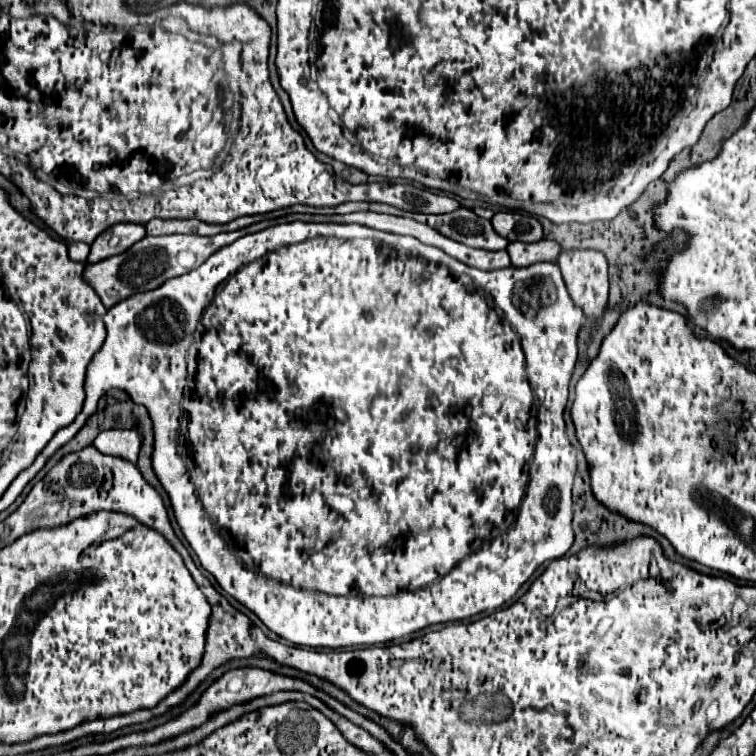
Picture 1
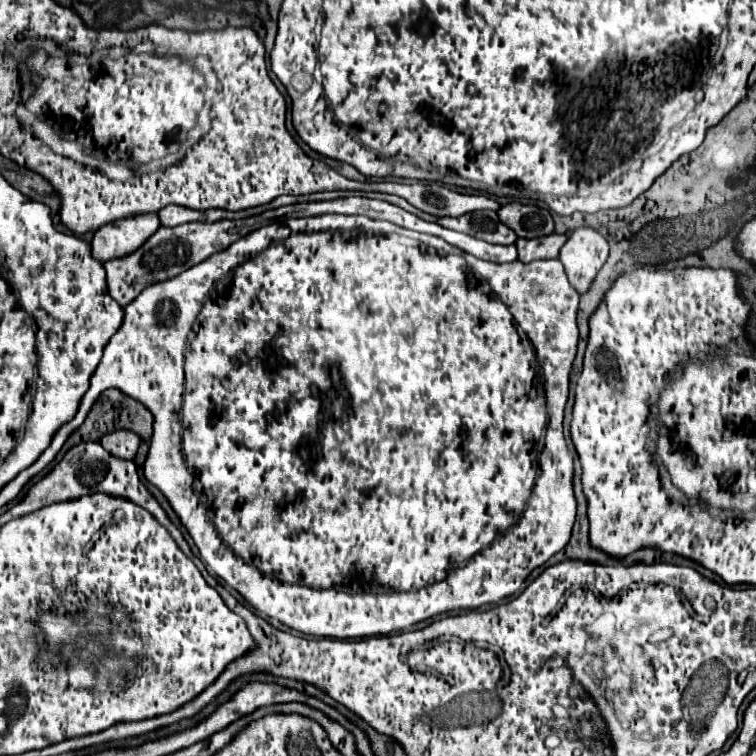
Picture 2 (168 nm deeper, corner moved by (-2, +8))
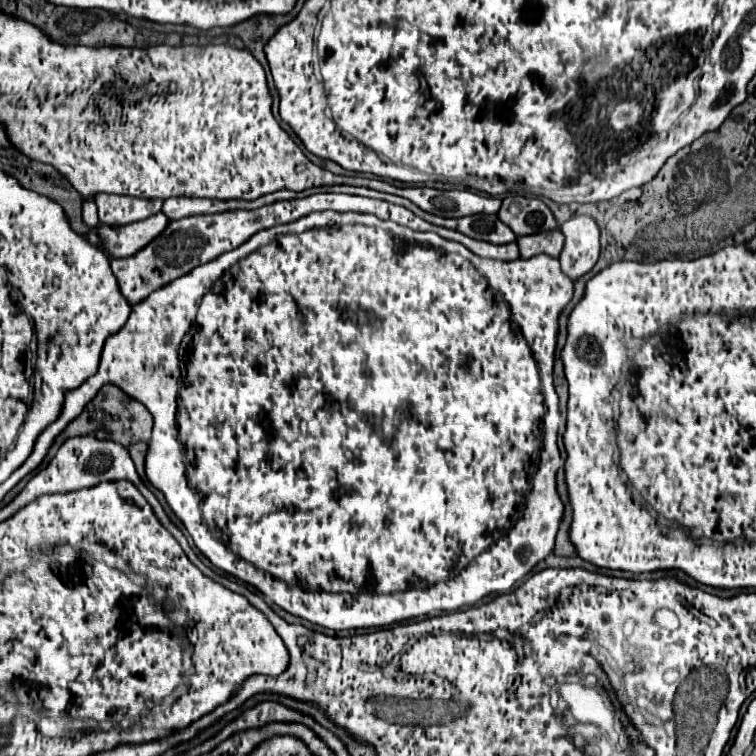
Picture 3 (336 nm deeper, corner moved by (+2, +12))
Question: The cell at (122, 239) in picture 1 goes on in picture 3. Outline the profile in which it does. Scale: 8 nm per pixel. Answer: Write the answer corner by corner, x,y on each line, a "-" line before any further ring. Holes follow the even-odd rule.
159,212
147,220
125,224
125,226
101,226
99,234
103,238
103,250
109,258
129,258
135,256
145,244
159,236
169,224
169,218

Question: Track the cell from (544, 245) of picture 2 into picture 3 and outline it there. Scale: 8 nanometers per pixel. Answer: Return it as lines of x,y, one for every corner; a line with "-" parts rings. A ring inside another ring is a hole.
557,228
551,232
521,236
521,238
517,238
517,244
521,248
521,258
531,258
537,254
549,254
549,256
557,258
561,254
565,238
563,238
563,232

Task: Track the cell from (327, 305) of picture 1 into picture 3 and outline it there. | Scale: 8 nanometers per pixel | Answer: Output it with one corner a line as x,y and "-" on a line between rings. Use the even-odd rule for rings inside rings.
315,212
313,216
303,216
293,224
257,232
257,236
251,236
245,244
241,244
241,248
235,248
233,252
225,252
217,260
209,264
201,264
199,268
193,268
189,274
173,280
161,290
155,290
153,296
135,304
127,324
119,332
109,336
109,340
105,342
97,374
85,380
85,384
75,388
73,392
67,392
63,408
85,408
93,400
97,390
109,382
117,384
125,394
145,404
155,420
153,438
149,442
149,452
145,458
145,472
149,482
165,494
171,510
183,522
199,552
207,556
213,566
233,574
237,580
245,584
255,586
263,594
263,598
275,602
289,614
295,614
323,628
340,631
351,630
351,628
381,628
401,620
435,616
439,612
455,612
461,606
473,606
475,602
479,602
481,598
493,592
497,594
509,592
509,588
517,580
521,580
539,560
549,556
555,546
555,534
559,530
559,522
563,516
563,502
559,500
559,494
555,488
555,474
557,470
564,467
565,460
562,459
557,445
563,418
559,410
559,398
553,388
553,360
555,360
555,346
557,346
557,320
561,310
569,304
571,296
573,296
573,282
569,280
569,276
561,272
559,260
547,254
539,254
529,260
517,258
513,262
487,260
469,252
463,244
445,240
435,232
415,232
411,228
397,226
393,222
383,222
372,214
-
337,224
341,224
341,228
337,228
-
305,228
311,228
311,230
305,230
-
281,232
299,232
299,234
281,234
-
253,248
257,250
253,252
-
227,268
229,272
225,272
-
489,284
499,292
493,292
-
197,300
201,300
199,308
197,308
-
505,300
509,304
505,304
-
509,310
513,312
513,320
521,326
521,332
525,338
513,330
-
193,316
195,316
195,322
193,322
-
179,344
181,344
181,370
179,370
-
533,356
537,360
539,370
535,370
-
179,380
181,380
180,390
-
541,384
543,394
541,394
-
177,392
179,392
178,410
-
543,396
545,406
543,406
-
541,424
544,432
541,432
-
177,426
179,444
177,444
-
541,436
543,436
542,443
-
533,466
537,472
531,486
-
189,484
195,486
195,492
193,488
189,488
-
529,488
531,488
530,491
-
197,494
201,496
201,508
199,508
-
525,496
527,496
527,508
525,508
-
209,530
213,532
215,538
219,534
223,544
219,542
219,538
215,540
-
505,532
509,532
507,538
501,538
505,536
-
257,568
261,568
263,572
-
275,576
279,576
281,580
-
287,582
301,584
301,586
289,586
-
305,588
325,590
325,592
313,592
-
405,588
423,588
423,590
405,592
-
329,592
389,592
389,594
329,594

